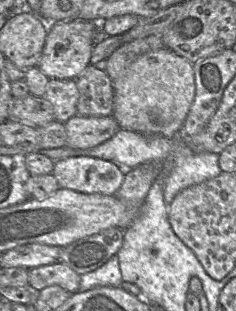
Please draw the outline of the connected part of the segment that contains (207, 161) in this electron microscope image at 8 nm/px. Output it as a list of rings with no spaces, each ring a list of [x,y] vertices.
[[[119,129],[109,140],[87,149],[73,149],[68,146],[61,148],[43,149],[40,151],[53,161],[67,157],[89,156],[111,162],[119,162],[134,168],[146,162],[157,162],[161,165],[163,174],[163,193],[168,205],[183,189],[202,183],[220,175],[219,155],[211,152],[193,152],[181,139],[180,134],[175,137],[143,135],[134,131]]]

